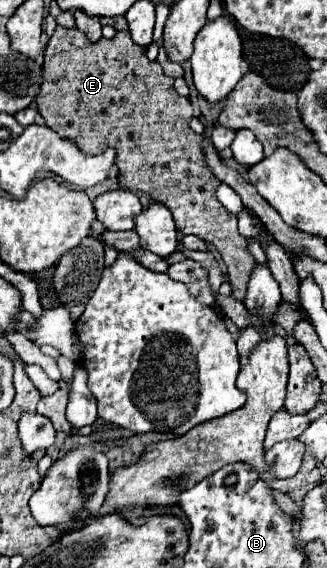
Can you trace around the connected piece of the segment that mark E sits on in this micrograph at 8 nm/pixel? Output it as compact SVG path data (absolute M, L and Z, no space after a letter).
M57 26L45 48L43 82L35 104L45 124L61 138L73 140L85 154L97 154L109 146L117 148L115 164L119 168L121 186L127 190L147 192L153 200L163 202L171 210L175 226L181 234L195 234L207 244L213 244L227 264L233 296L237 300L245 298L245 284L255 258L247 252L247 240L237 232L237 218L231 216L215 196L221 182L205 162L201 134L193 132L189 126L193 118L191 100L175 92L173 78L163 72L157 60L147 58L145 48L135 44L127 30L117 32L111 40L101 38L91 42L77 28Z

